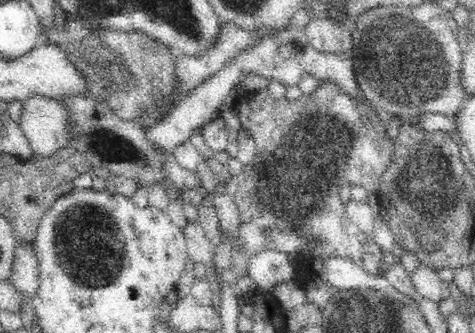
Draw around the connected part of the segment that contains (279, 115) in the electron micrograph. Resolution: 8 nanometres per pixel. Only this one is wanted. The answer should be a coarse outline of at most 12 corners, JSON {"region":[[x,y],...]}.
{"region":[[331,80],[240,92],[253,163],[225,191],[239,223],[295,237],[292,276],[384,251],[337,187],[375,194],[394,142]]}

